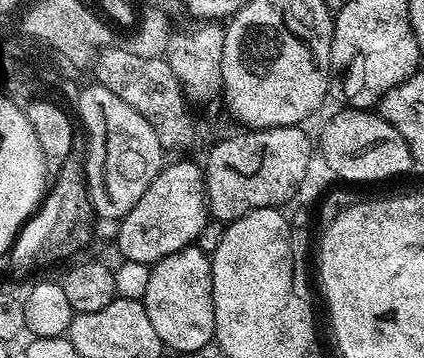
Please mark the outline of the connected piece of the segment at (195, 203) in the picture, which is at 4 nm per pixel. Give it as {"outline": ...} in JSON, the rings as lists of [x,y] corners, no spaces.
{"outline":[[[167,162],[162,172],[144,189],[144,197],[132,205],[132,209],[117,224],[118,251],[122,259],[131,259],[141,263],[156,264],[164,257],[176,253],[180,249],[191,246],[197,240],[201,229],[208,220],[208,204],[206,201],[206,176],[203,168],[194,163]]]}

